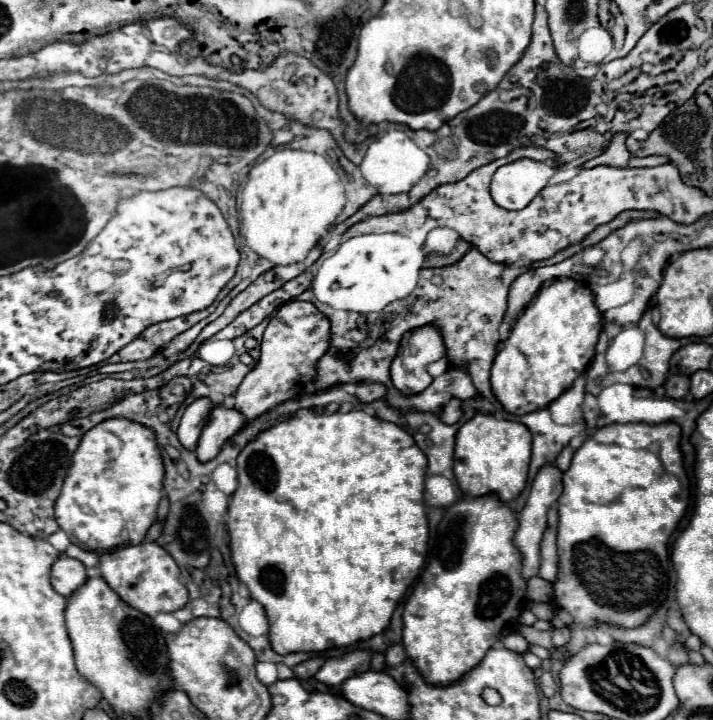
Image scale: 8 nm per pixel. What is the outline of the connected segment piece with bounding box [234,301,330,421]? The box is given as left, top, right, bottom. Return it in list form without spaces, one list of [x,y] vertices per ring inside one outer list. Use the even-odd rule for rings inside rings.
[[[308,301],[284,303],[278,313],[270,319],[262,343],[260,359],[254,369],[244,377],[236,391],[236,409],[246,415],[246,419],[256,419],[278,403],[284,403],[296,393],[302,393],[306,383],[316,375],[316,363],[328,351],[330,325],[328,319]]]

